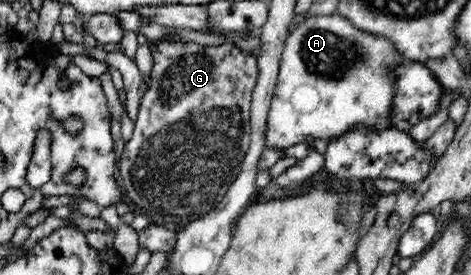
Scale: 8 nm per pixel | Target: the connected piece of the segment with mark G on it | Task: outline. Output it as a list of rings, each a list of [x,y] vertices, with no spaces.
[[[165,38],[148,44],[153,55],[153,72],[147,91],[141,94],[139,110],[134,122],[134,131],[129,142],[123,148],[123,154],[119,160],[119,174],[124,179],[124,188],[130,200],[139,208],[145,208],[149,213],[169,214],[171,216],[192,216],[193,214],[207,214],[213,210],[227,192],[229,186],[241,172],[241,163],[245,159],[250,148],[251,136],[251,102],[252,93],[258,82],[258,62],[257,59],[247,53],[239,51],[231,43],[221,44],[221,46],[201,46],[195,42],[183,42],[183,38]]]

